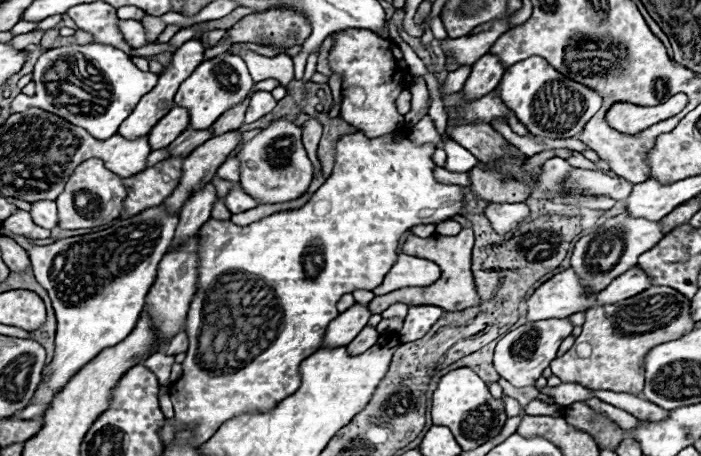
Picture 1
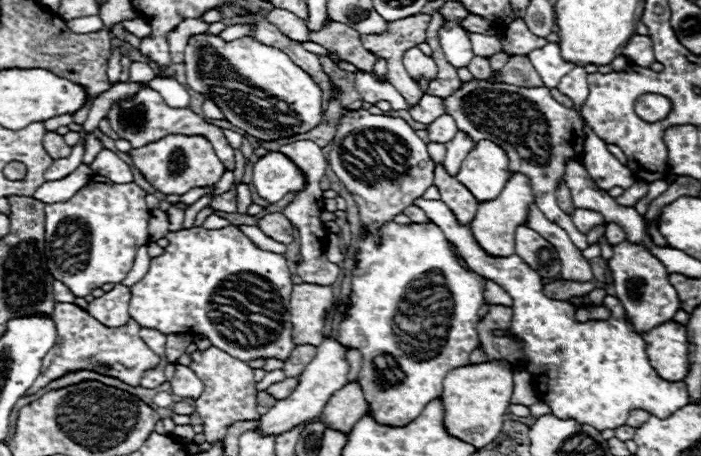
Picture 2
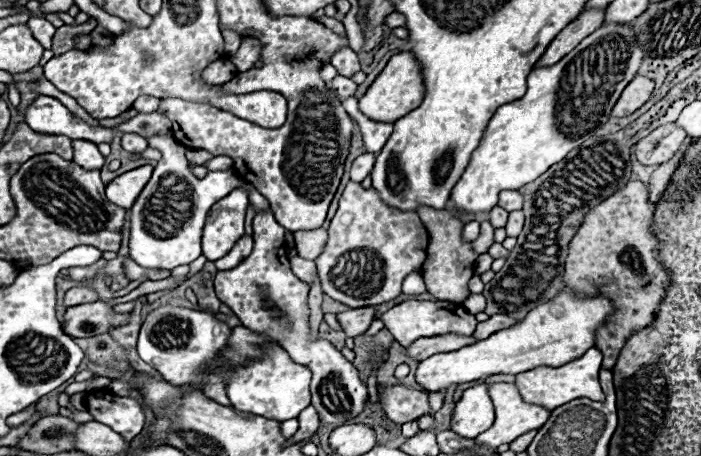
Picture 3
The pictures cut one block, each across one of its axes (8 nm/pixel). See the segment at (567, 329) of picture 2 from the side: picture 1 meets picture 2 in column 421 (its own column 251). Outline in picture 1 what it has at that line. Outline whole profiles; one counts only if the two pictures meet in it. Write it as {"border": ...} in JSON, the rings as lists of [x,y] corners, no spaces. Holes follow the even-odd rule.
{"border":[[[232,188],[232,190],[226,194],[224,202],[226,202],[226,206],[228,206],[228,210],[230,210],[232,214],[246,212],[246,210],[258,206],[258,202],[256,202],[254,198],[250,198],[250,196],[246,196],[246,192],[242,192],[240,188]]]}

